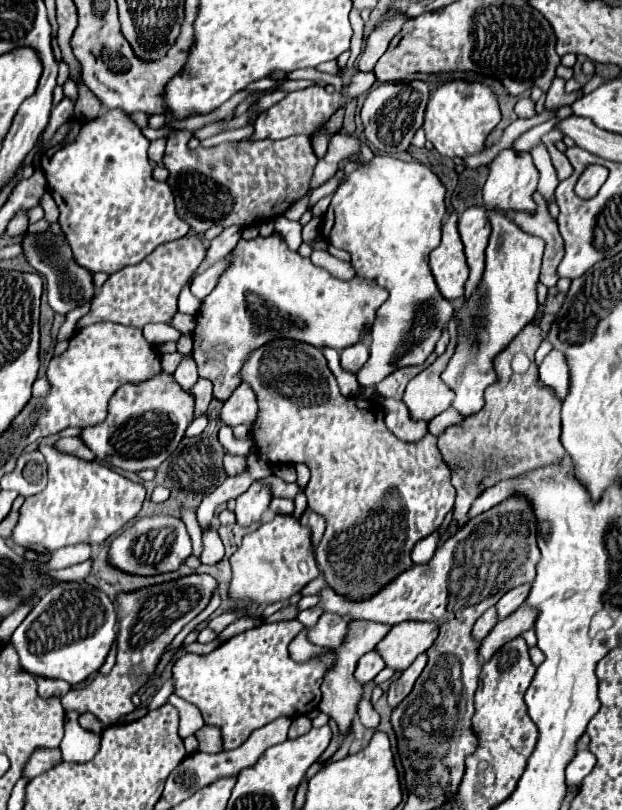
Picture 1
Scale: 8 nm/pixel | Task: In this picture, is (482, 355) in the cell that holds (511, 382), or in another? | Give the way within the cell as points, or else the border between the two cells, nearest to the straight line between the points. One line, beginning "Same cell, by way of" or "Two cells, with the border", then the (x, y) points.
Two cells, with the border (466, 416), (471, 416), (482, 410), (485, 404), (484, 392), (490, 384), (497, 380), (493, 359), (526, 327), (526, 324), (535, 321)

